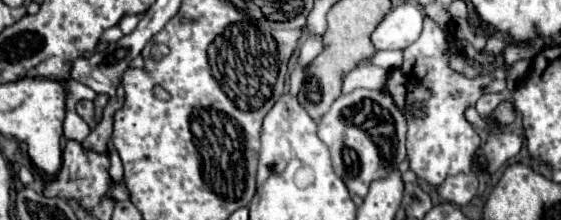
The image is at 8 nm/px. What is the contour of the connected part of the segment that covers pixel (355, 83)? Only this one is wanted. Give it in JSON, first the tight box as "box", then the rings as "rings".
{"box":[343,65,387,93],"rings":[[[359,65],[357,69],[349,71],[349,75],[345,75],[343,79],[343,93],[351,93],[357,87],[363,89],[381,89],[385,79],[387,79],[385,69],[375,67],[375,65]]]}

